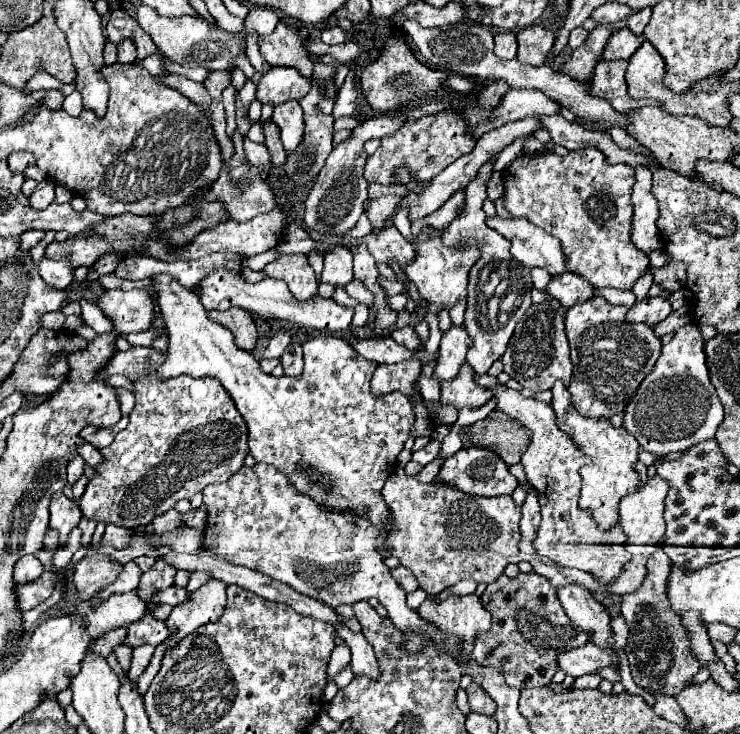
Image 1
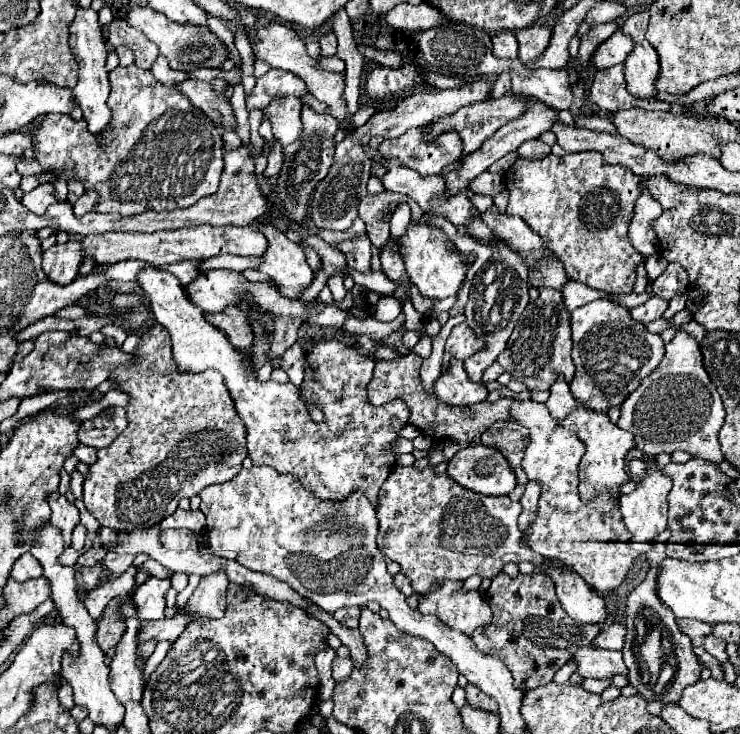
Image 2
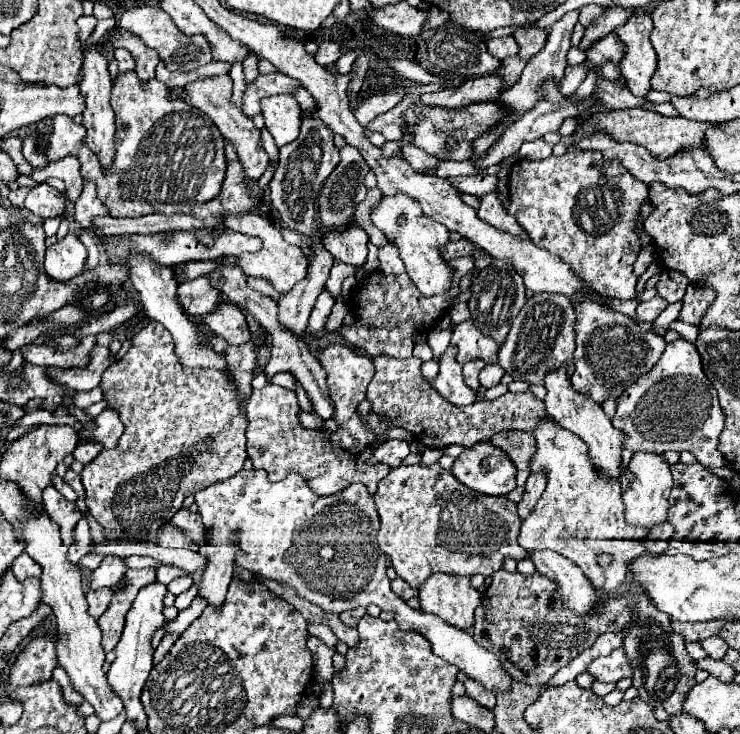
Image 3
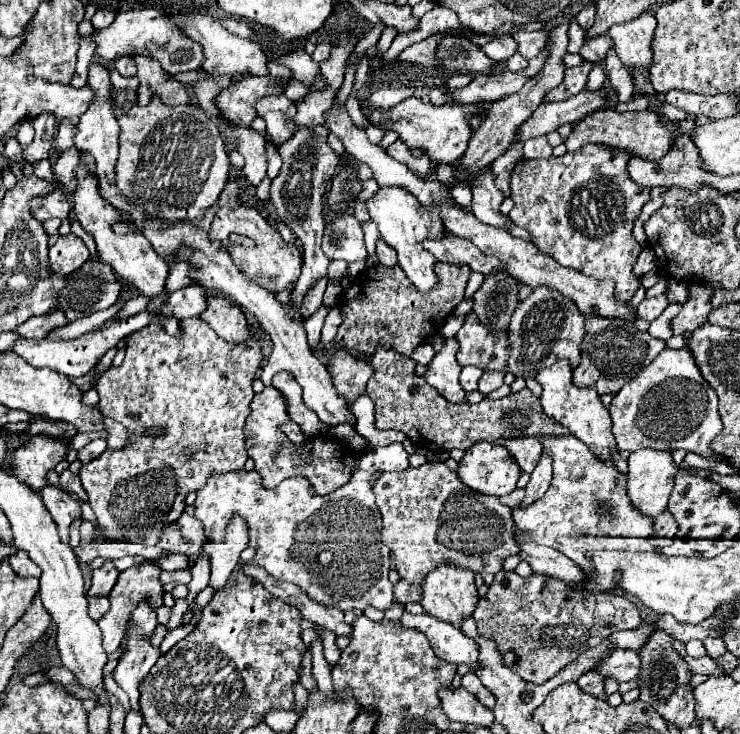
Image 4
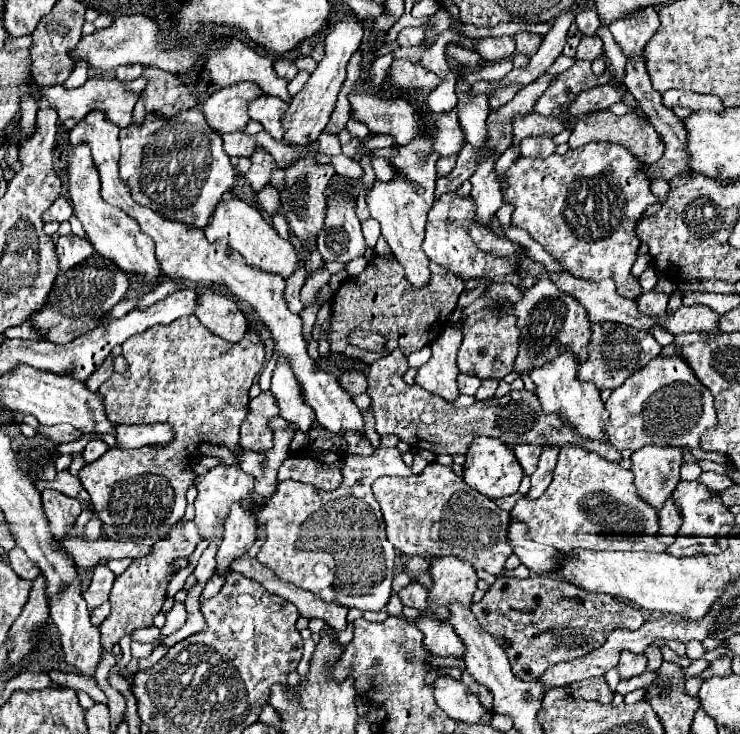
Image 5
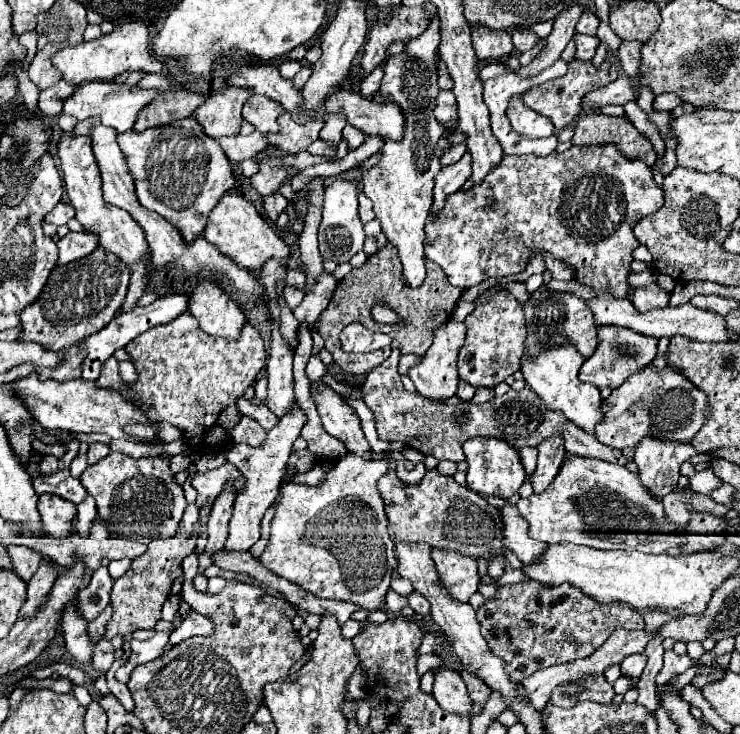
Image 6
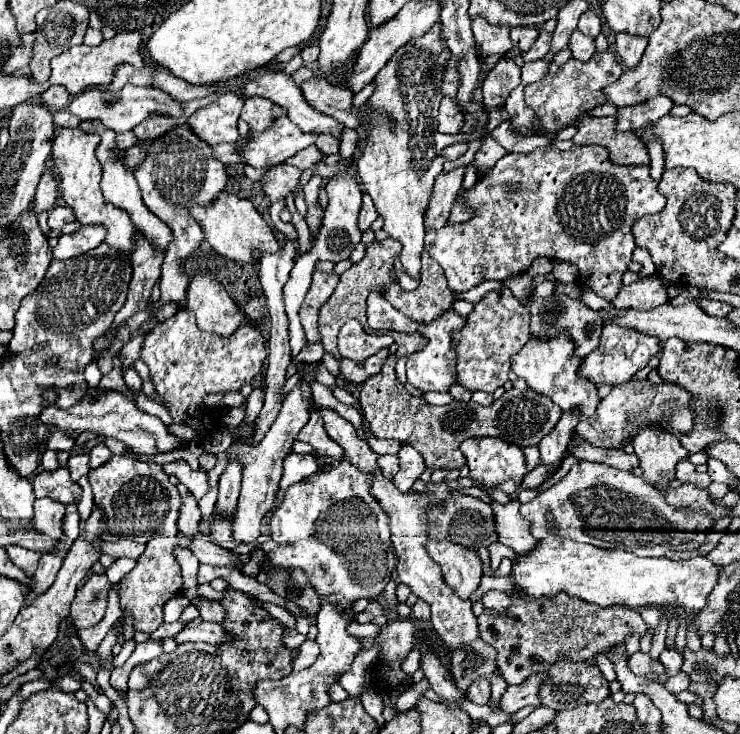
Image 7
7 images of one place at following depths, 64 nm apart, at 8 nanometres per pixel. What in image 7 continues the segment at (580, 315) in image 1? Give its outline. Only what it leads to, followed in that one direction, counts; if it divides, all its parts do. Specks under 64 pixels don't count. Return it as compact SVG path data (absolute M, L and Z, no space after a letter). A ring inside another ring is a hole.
M606 324L602 328L600 346L588 358L582 360L580 376L588 378L596 386L604 386L604 384L618 386L618 384L624 384L636 372L640 372L644 366L648 366L652 356L658 352L658 344L660 344L660 340L656 336L648 336L648 334L636 332L632 328L622 328L622 326L616 326L616 324Z

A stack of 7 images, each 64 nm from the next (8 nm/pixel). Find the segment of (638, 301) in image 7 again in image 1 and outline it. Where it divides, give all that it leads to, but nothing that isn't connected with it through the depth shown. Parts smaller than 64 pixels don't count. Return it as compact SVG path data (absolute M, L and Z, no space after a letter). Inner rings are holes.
M666 296L646 298L646 300L634 304L628 310L628 320L630 322L644 322L648 326L654 326L654 324L662 322L670 312L672 312L672 304Z

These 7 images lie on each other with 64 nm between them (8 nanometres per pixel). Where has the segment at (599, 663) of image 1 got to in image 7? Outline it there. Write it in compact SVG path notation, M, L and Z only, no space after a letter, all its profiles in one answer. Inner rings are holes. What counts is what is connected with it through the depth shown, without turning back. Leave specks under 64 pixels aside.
M636 652L628 658L628 668L634 674L646 674L646 672L654 672L654 674L664 674L664 666L660 662L654 662L648 654L644 652Z

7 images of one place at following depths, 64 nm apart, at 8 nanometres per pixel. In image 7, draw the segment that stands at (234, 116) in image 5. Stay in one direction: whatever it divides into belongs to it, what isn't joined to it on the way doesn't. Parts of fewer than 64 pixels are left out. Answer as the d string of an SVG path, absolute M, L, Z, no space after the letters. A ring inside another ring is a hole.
M224 92L216 102L196 110L188 118L188 126L210 146L220 142L238 140L238 116L244 104L244 96Z

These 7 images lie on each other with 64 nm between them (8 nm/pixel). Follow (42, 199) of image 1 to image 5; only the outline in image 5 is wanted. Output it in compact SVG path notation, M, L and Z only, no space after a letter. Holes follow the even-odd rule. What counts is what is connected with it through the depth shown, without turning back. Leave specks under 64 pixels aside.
M60 194L60 196L52 202L52 206L48 208L48 212L44 212L42 220L44 220L44 222L50 222L50 220L64 222L64 220L68 220L70 216L72 216L72 206L70 206L68 200Z

